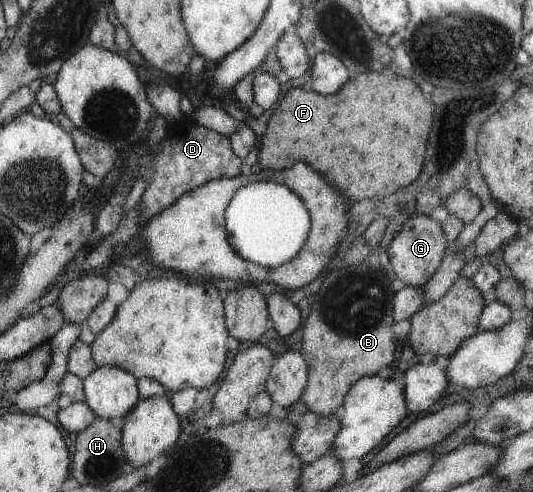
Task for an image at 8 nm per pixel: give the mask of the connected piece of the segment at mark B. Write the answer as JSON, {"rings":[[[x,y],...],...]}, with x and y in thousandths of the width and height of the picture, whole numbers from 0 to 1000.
{"rings":[[[689,526],[662,539],[662,543],[651,543],[651,547],[640,547],[640,571],[632,571],[629,579],[617,579],[610,596],[595,596],[595,604],[587,610],[587,620],[580,630],[578,642],[572,646],[567,669],[567,720],[576,736],[576,770],[572,787],[565,797],[561,815],[574,827],[574,835],[580,835],[598,848],[614,850],[640,823],[647,801],[657,793],[657,787],[681,764],[704,764],[707,754],[717,746],[735,742],[741,734],[741,695],[735,683],[735,628],[732,616],[735,614],[737,593],[730,585],[734,579],[735,559],[726,559],[715,549],[698,547]]]}

